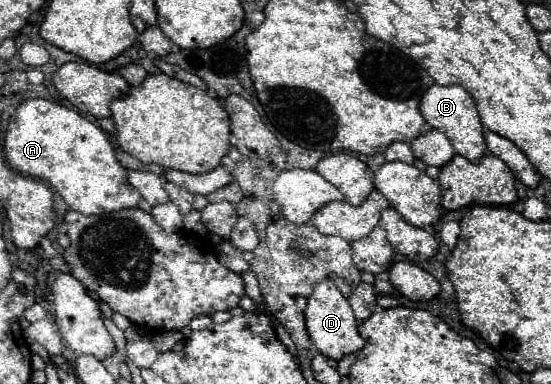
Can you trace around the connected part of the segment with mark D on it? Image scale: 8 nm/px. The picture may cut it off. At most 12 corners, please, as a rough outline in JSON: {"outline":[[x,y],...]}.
{"outline":[[329,278],[305,308],[313,346],[341,360],[365,338],[349,300]]}

